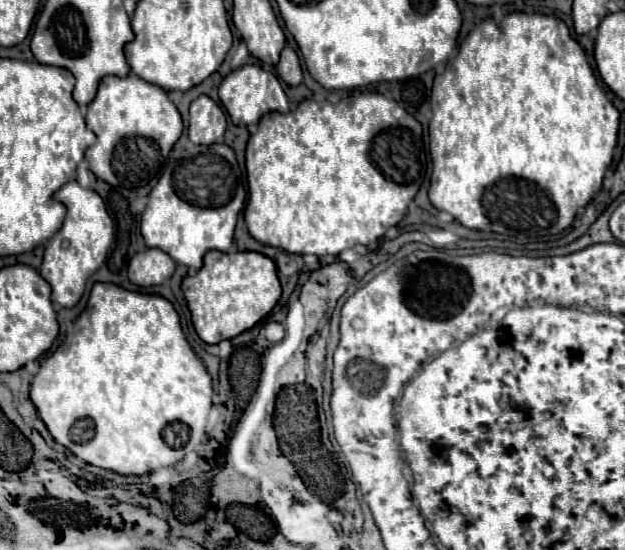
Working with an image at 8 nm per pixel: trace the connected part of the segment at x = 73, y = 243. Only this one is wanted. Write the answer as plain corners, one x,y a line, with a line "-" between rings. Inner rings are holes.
76,181
66,183
58,191
58,199
66,205
68,213
62,229
46,245
40,275
50,283
54,303
74,307
84,293
86,279
106,261
114,237
114,221
110,219
100,195
92,189
80,187

